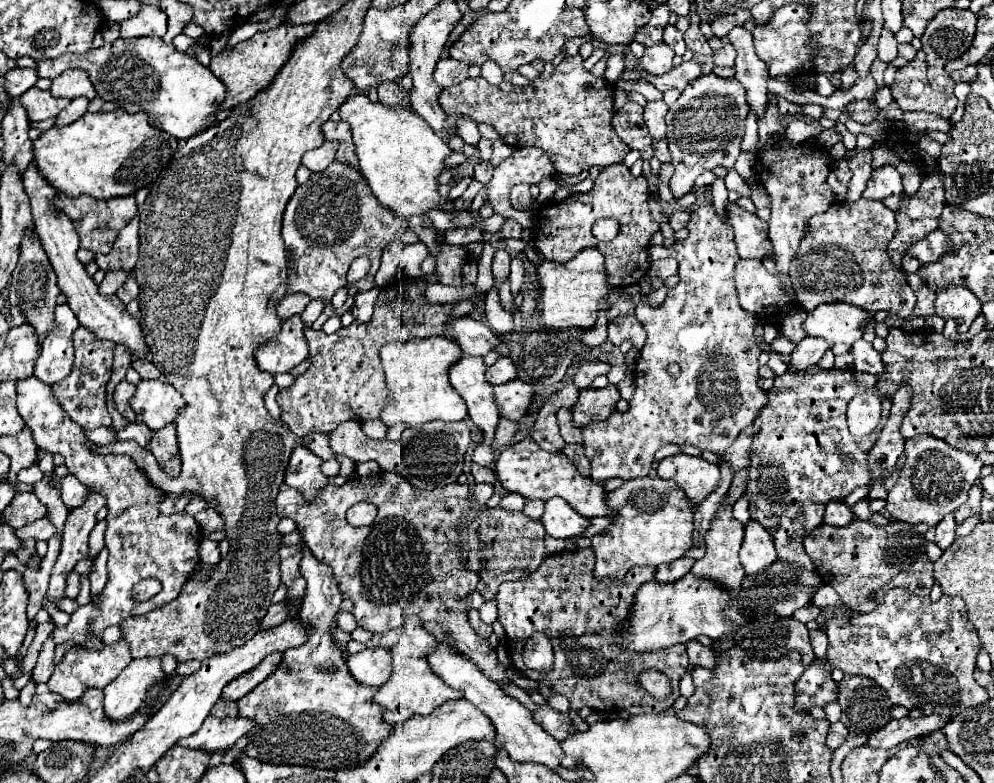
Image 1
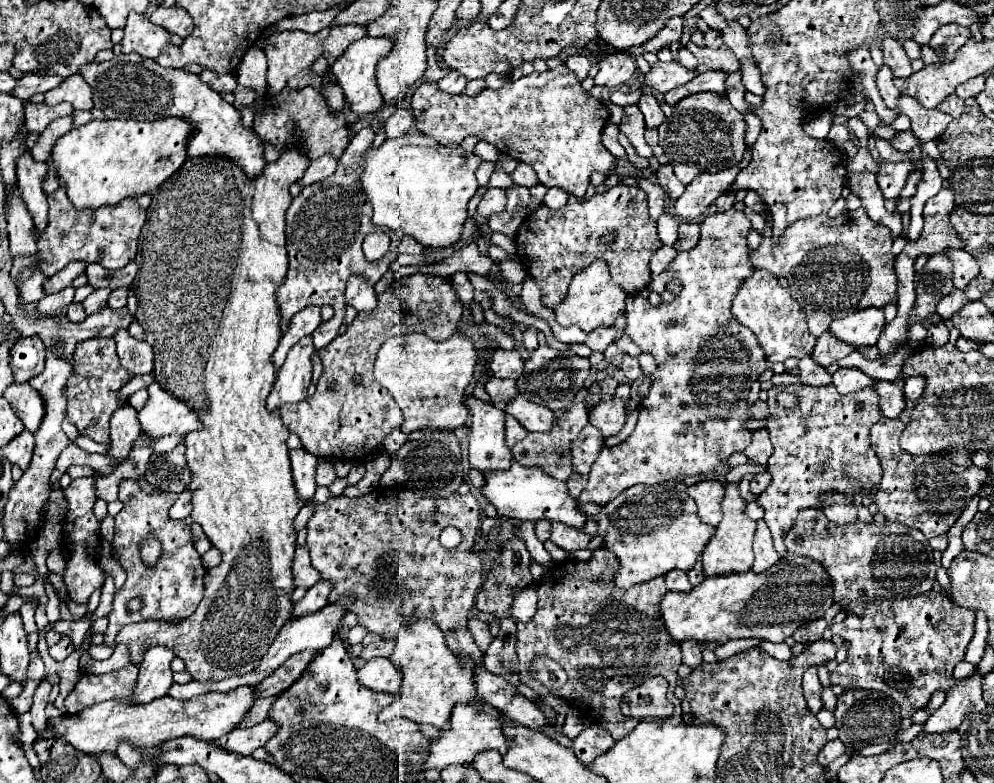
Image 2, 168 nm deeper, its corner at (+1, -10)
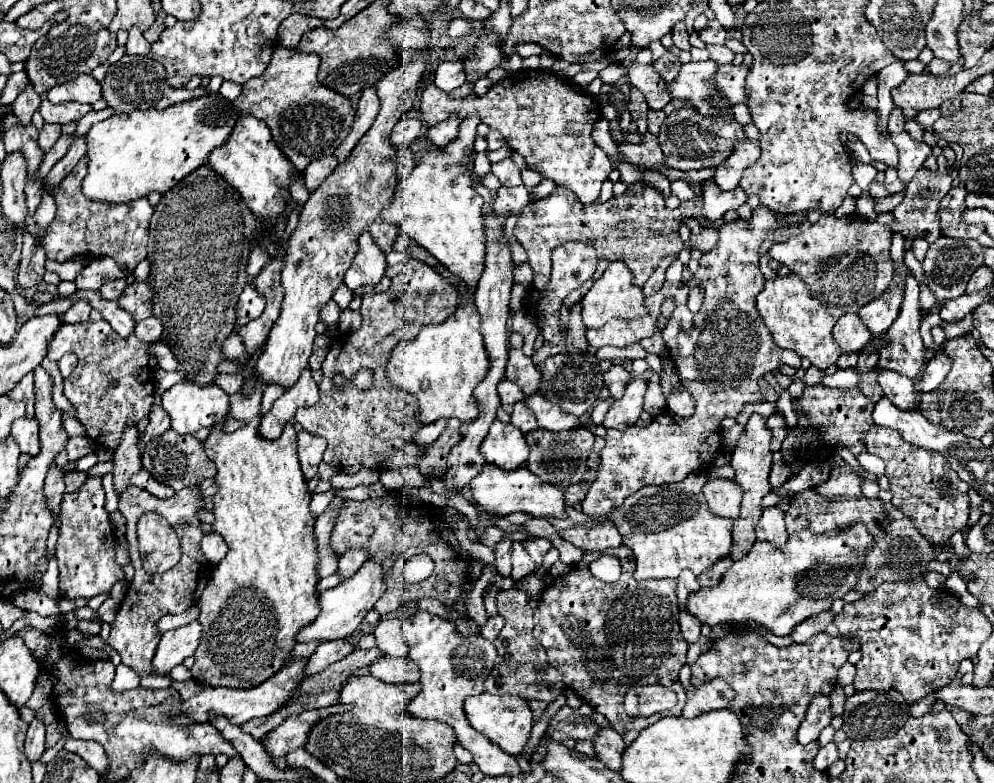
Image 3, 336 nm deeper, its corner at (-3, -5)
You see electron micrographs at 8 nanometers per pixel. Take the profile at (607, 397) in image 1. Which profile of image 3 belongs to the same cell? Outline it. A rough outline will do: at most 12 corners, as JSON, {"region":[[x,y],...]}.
{"region":[[632,378],[610,406],[604,428],[626,430],[642,414],[648,380]]}

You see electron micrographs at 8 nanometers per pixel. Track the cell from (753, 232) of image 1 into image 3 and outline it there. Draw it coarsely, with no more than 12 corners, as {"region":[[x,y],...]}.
{"region":[[822,216],[768,256],[834,318],[892,280],[886,226]]}

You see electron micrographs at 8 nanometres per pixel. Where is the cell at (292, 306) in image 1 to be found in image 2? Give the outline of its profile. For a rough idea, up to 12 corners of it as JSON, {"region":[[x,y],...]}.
{"region":[[320,307],[298,311],[282,337],[274,361],[280,367],[294,343],[320,325]]}

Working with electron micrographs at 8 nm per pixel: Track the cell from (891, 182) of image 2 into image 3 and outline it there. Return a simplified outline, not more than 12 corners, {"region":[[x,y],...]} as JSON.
{"region":[[894,108],[888,122],[900,156],[898,178],[910,182],[932,146],[910,138]]}

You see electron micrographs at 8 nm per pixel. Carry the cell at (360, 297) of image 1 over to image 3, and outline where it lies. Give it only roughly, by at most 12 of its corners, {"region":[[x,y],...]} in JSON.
{"region":[[372,236],[358,238],[358,252],[344,284],[356,290],[378,284],[386,254]]}

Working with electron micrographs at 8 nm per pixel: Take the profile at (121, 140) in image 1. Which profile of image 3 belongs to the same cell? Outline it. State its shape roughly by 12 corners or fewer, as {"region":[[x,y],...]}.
{"region":[[208,94],[114,114],[86,136],[82,192],[166,194],[208,162],[238,112]]}

